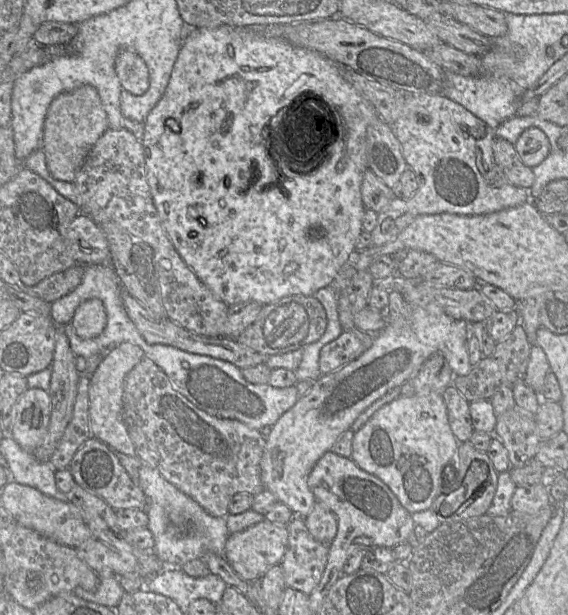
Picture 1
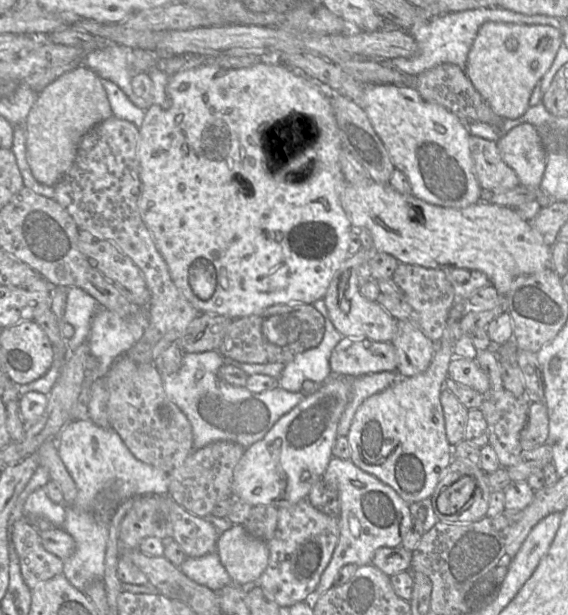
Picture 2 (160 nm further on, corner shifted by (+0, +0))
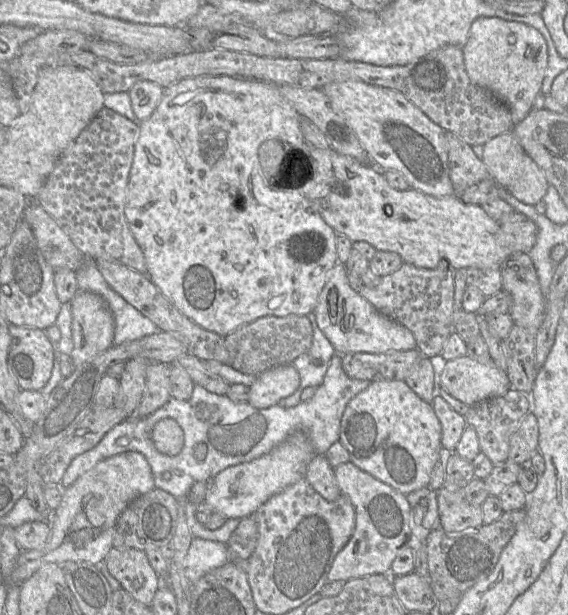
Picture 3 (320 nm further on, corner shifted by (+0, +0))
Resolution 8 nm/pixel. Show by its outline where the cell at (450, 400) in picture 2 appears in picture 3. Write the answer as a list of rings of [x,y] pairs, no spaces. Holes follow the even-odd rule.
[[[435,395],[431,404],[441,424],[443,451],[445,454],[454,452],[467,426],[466,419],[454,411],[440,395]]]

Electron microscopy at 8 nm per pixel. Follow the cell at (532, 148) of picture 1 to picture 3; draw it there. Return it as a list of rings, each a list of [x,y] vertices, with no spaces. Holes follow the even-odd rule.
[[[512,131],[500,134],[486,142],[483,145],[481,160],[491,178],[519,201],[534,206],[544,198],[549,186],[545,174],[524,151]]]

